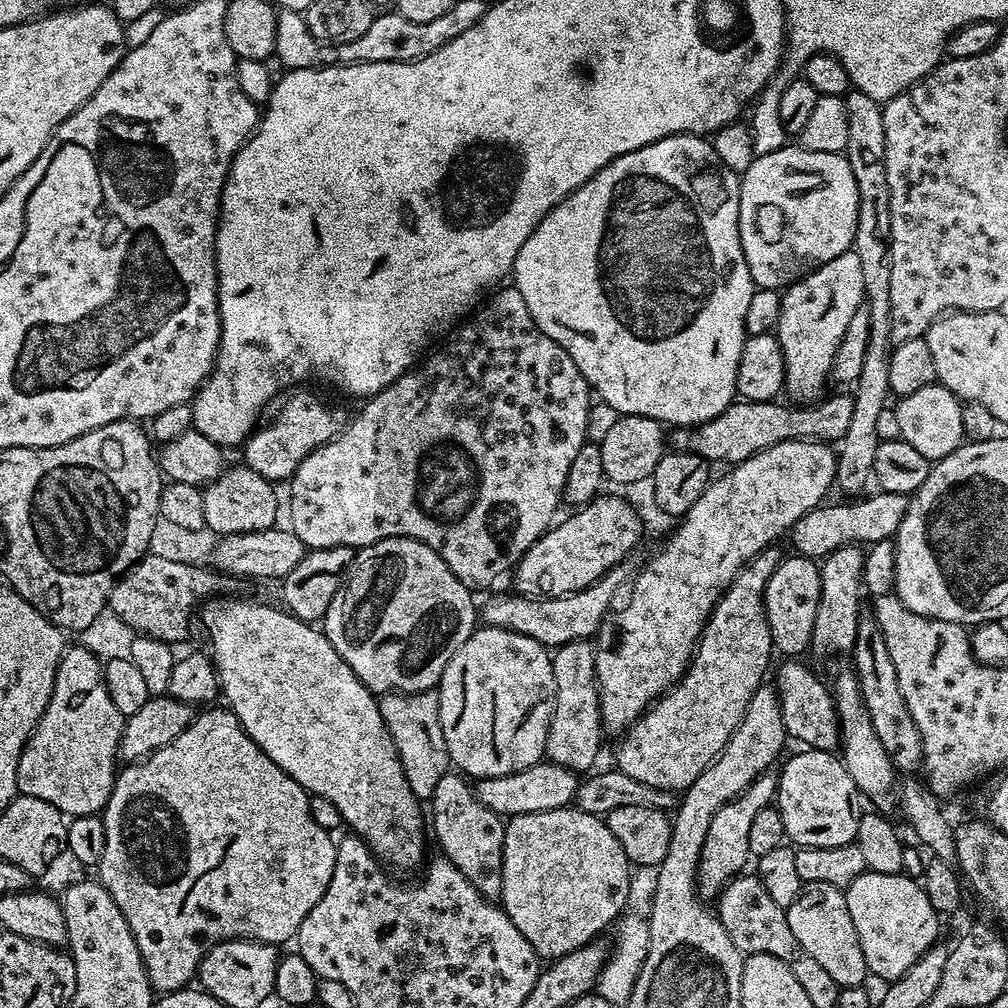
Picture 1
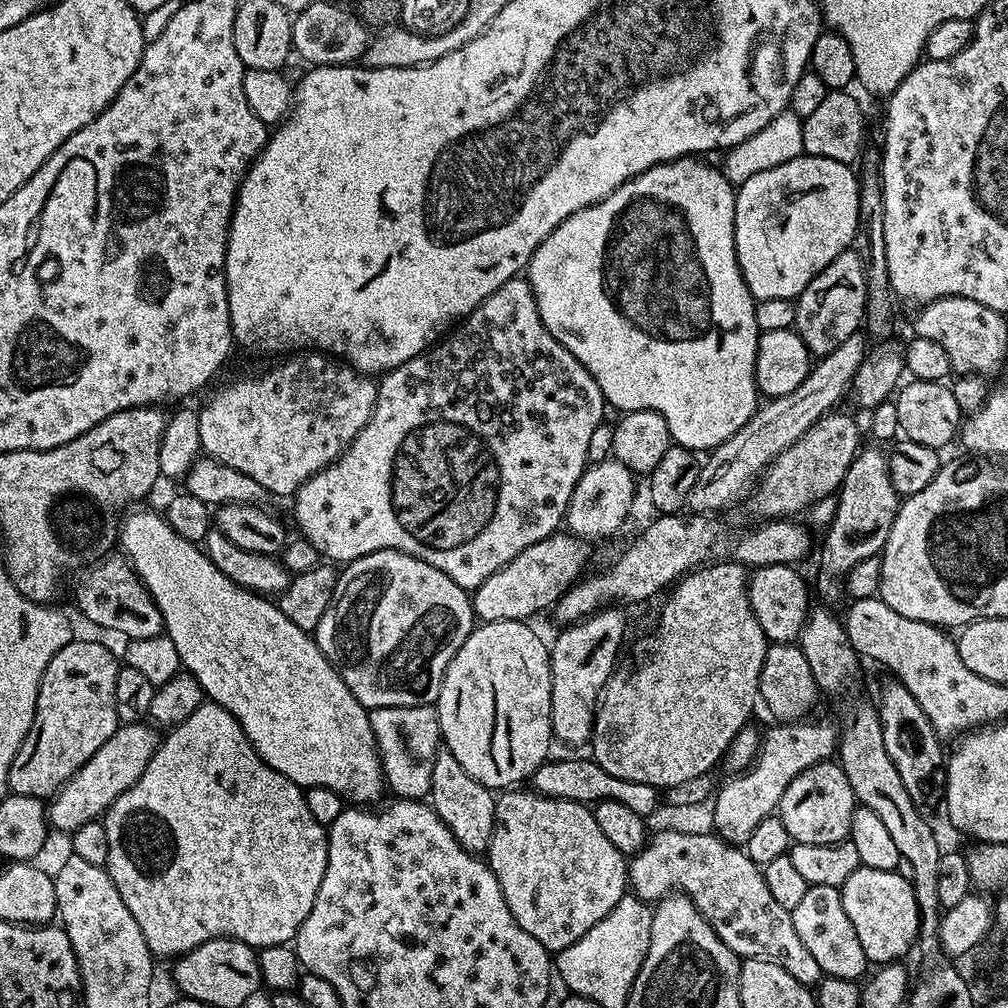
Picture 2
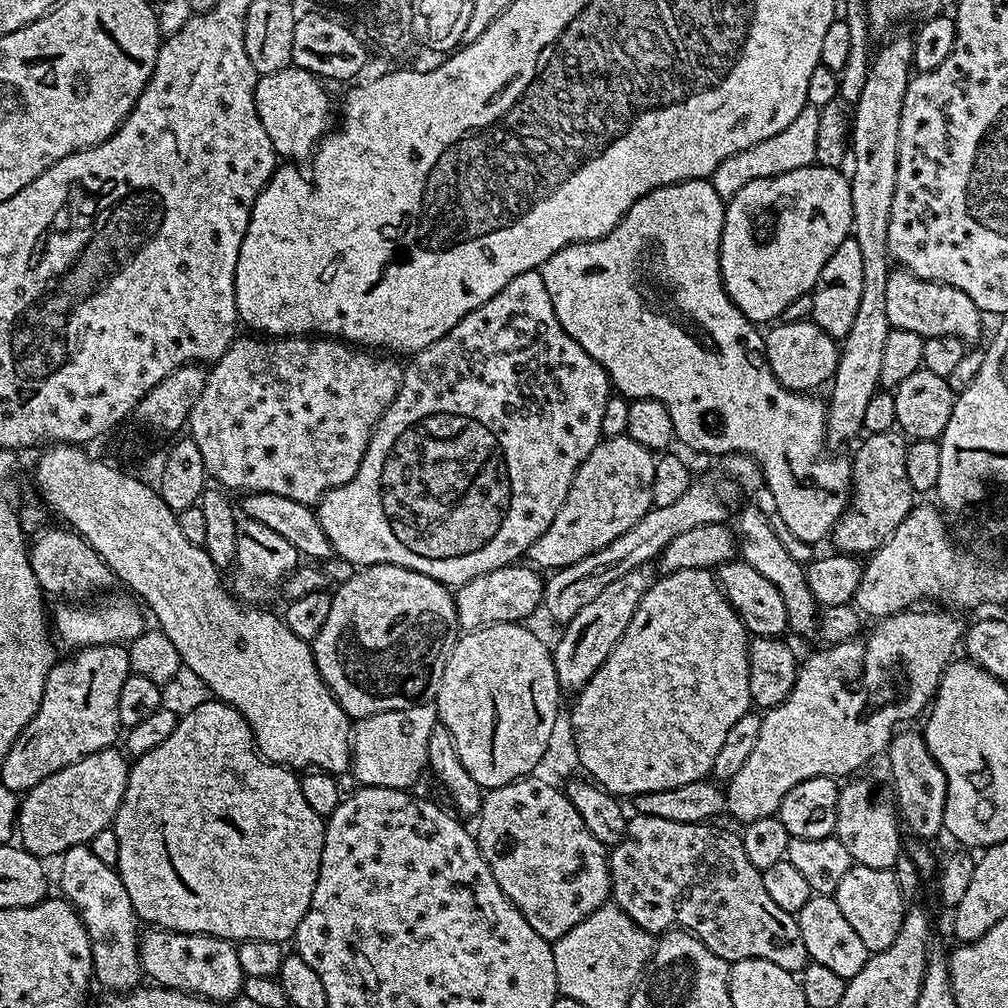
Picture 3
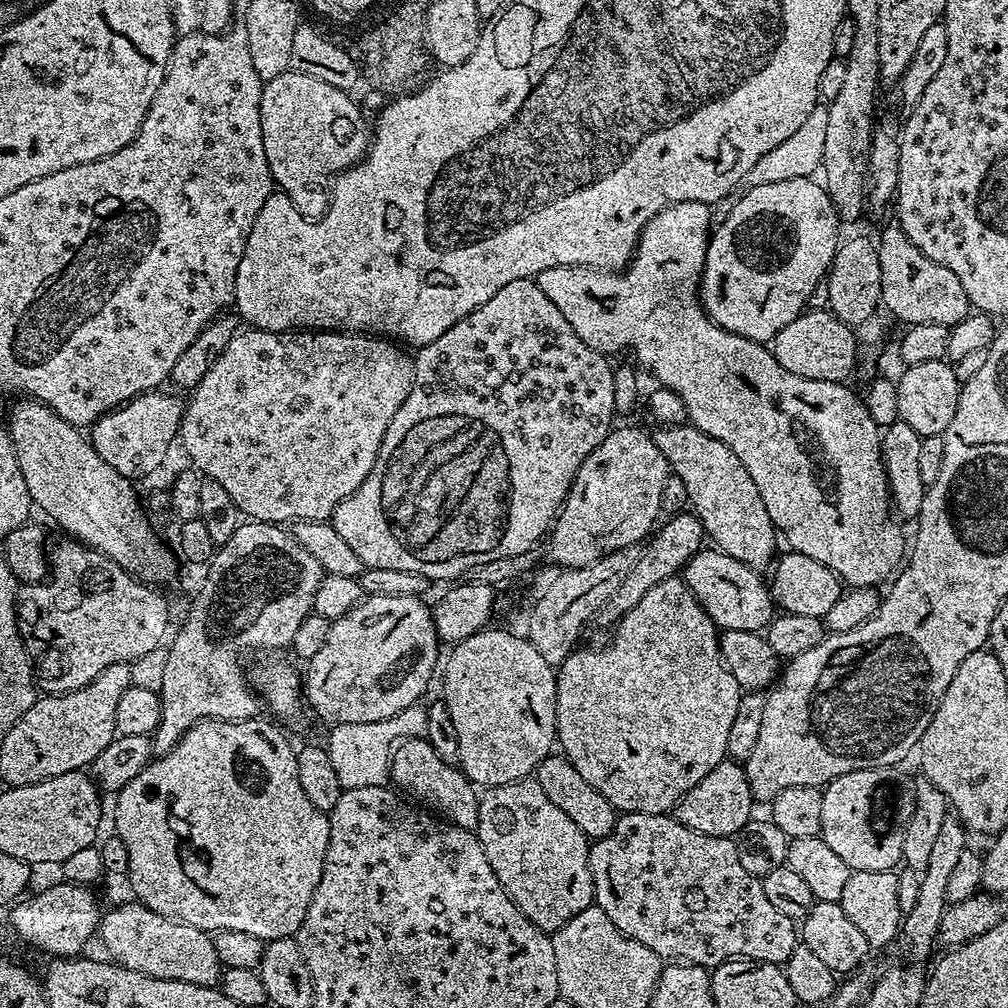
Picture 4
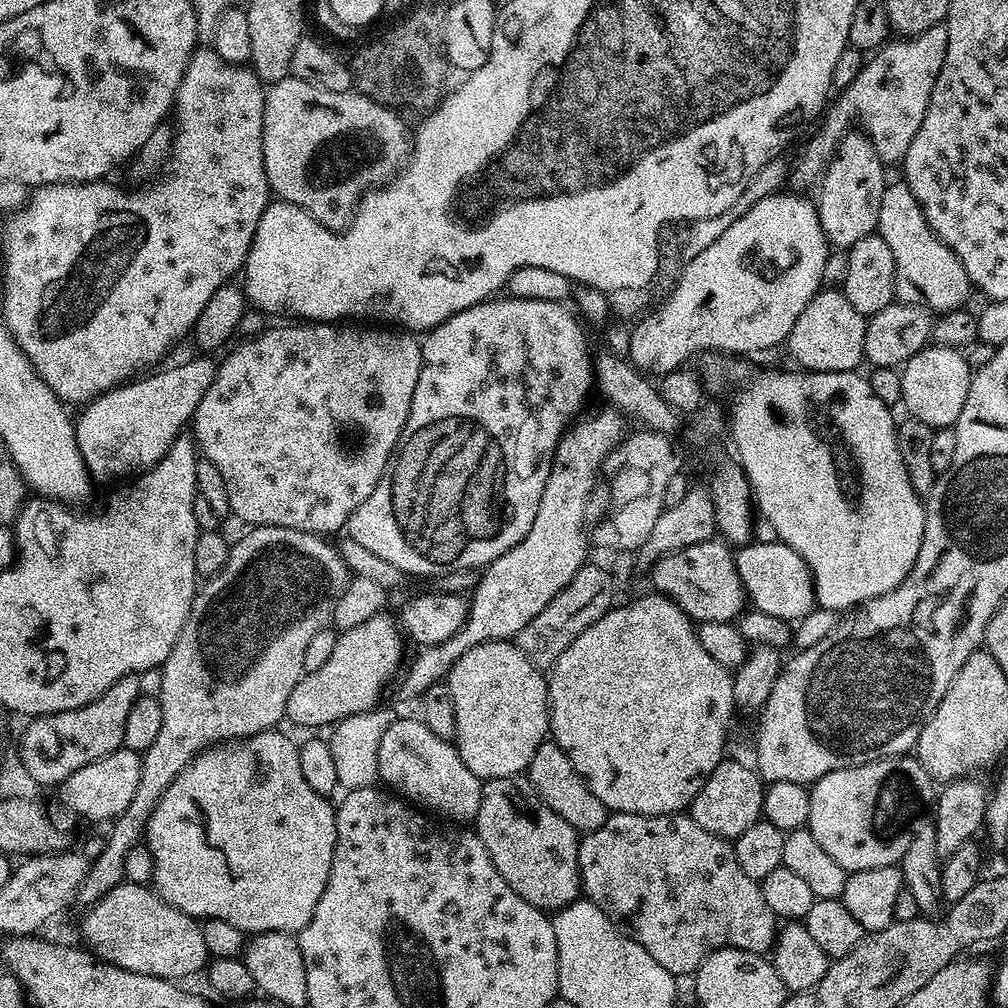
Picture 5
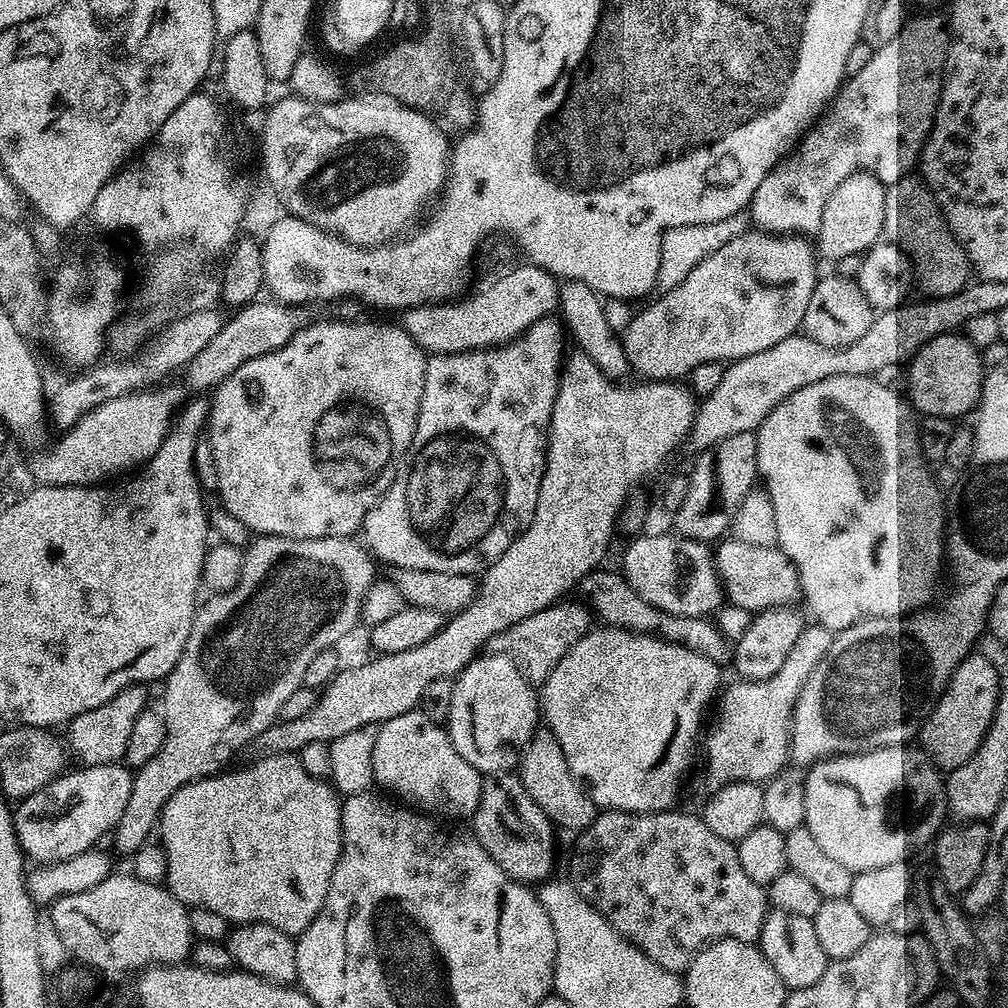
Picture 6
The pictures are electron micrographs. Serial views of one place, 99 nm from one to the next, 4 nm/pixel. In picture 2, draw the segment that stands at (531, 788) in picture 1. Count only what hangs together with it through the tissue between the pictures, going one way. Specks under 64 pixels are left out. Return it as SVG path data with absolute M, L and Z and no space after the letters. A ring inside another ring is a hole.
M585 758L585 760L554 760L541 764L537 772L530 777L531 787L542 796L562 798L570 802L587 805L602 800L613 800L614 802L622 802L622 806L634 810L634 814L645 818L651 817L651 812L659 804L662 804L661 793L654 786L614 778L610 774L606 774L606 770L602 770L602 766L598 766L596 761L591 758Z

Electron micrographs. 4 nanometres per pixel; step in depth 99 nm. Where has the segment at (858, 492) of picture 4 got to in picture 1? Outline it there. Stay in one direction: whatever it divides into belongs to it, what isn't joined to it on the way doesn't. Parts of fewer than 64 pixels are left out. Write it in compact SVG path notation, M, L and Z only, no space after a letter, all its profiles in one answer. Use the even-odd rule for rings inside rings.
M691 134L664 136L658 142L650 142L638 150L630 150L630 154L614 158L545 214L534 234L522 242L522 250L518 250L510 276L516 279L513 280L514 287L526 301L526 310L530 318L534 318L538 330L542 330L546 338L558 342L558 346L574 358L574 366L578 366L586 378L589 389L599 399L601 396L613 408L613 413L654 418L665 426L694 428L718 418L718 414L737 399L736 379L746 339L746 310L757 286L752 281L740 241L740 176L731 172L722 158L718 158L716 145L711 139Z

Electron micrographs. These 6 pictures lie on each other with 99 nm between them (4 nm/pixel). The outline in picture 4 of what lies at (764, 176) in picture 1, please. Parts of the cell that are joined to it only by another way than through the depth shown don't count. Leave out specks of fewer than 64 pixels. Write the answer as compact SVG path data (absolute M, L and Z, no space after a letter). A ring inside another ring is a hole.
M790 178L788 181L770 182L769 185L754 185L749 187L747 191L748 193L744 197L739 197L735 201L729 217L717 223L714 231L709 235L704 273L700 276L700 303L703 304L710 319L718 326L722 326L742 338L771 342L778 334L778 330L782 330L782 326L790 326L790 322L794 322L794 318L798 318L801 312L808 308L808 299L814 290L814 286L821 284L827 277L828 267L832 265L832 260L836 257L838 241L841 239L840 227L842 227L842 221L836 214L836 207L827 188L816 178Z

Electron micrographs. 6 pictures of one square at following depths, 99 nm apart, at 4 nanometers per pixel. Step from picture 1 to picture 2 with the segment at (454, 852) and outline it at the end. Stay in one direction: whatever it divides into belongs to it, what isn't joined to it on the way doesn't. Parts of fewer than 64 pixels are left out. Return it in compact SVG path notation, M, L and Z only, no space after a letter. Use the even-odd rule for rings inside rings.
M440 747L432 760L430 770L430 790L427 799L432 809L446 822L450 834L463 846L467 852L484 854L488 851L488 843L494 834L494 818L496 817L496 796L493 789L482 782L470 778L466 770L462 770L462 762L450 754L446 747Z

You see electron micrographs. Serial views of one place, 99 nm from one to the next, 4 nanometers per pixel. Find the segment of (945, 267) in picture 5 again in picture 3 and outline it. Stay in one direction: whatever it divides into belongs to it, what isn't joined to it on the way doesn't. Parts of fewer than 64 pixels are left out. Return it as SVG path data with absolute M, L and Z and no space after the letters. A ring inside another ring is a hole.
M896 266L888 273L886 282L886 318L893 328L905 328L923 338L930 336L957 336L971 342L980 336L980 307L962 290L949 284L923 280L912 272Z

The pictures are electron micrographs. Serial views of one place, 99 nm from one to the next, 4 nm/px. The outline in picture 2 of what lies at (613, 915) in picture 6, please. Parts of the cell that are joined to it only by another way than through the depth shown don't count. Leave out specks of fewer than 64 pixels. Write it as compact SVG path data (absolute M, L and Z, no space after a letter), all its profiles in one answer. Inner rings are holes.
M668 828L665 832L653 831L644 847L631 857L628 864L631 891L639 900L659 902L673 890L679 890L692 899L702 918L710 922L714 934L718 934L718 938L730 946L734 955L744 960L769 960L782 966L786 974L798 978L798 982L809 986L819 985L822 973L818 961L812 957L810 950L806 950L802 938L798 938L791 911L770 895L761 865L754 863L743 847L727 844L720 836L708 832L679 832L676 828Z

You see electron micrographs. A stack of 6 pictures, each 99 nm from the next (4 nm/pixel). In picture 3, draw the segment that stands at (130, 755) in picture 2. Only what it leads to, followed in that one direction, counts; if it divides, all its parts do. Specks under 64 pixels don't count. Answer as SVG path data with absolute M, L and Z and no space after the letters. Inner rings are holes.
M119 747L103 748L54 774L50 774L38 786L29 788L23 793L20 812L16 816L16 830L19 843L27 852L41 858L59 857L66 850L79 844L91 845L94 834L98 830L113 827L120 809L122 798L126 794L130 760Z

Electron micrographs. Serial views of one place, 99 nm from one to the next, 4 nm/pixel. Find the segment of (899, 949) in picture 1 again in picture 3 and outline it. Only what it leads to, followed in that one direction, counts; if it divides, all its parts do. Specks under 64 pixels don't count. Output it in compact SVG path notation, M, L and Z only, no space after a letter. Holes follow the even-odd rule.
M856 864L850 870L846 870L846 878L838 882L838 890L834 895L846 922L854 926L858 938L862 938L869 953L886 950L886 946L890 946L890 942L898 938L898 930L902 930L906 911L906 897L902 890L898 890L898 882L892 871Z

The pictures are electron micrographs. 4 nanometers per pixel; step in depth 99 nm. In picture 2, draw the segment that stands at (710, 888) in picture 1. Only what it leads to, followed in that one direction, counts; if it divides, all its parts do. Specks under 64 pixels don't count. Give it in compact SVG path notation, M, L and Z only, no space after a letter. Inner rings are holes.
M780 722L769 732L763 733L760 741L760 753L752 765L744 771L729 775L728 781L721 783L711 801L712 824L715 835L727 844L747 845L750 833L758 827L762 818L773 815L780 807L782 794L786 786L802 770L815 764L823 764L833 759L838 748L838 732L828 724L808 724L809 722Z

